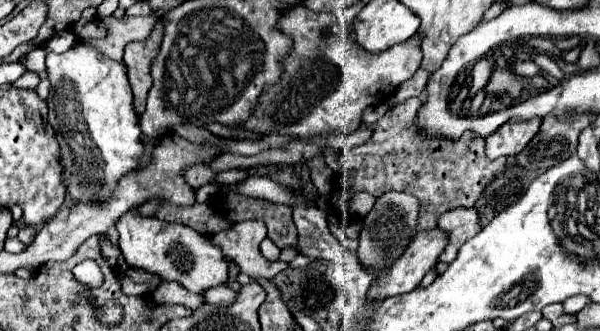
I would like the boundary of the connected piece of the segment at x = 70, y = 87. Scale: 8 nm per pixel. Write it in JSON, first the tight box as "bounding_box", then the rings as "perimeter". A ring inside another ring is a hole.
{"bounding_box":[46,43,144,201],"perimeter":[[[78,43],[62,55],[48,53],[46,73],[50,79],[48,121],[62,147],[68,193],[74,201],[102,201],[114,193],[118,177],[140,167],[144,155],[126,69],[98,53],[94,45]]]}

